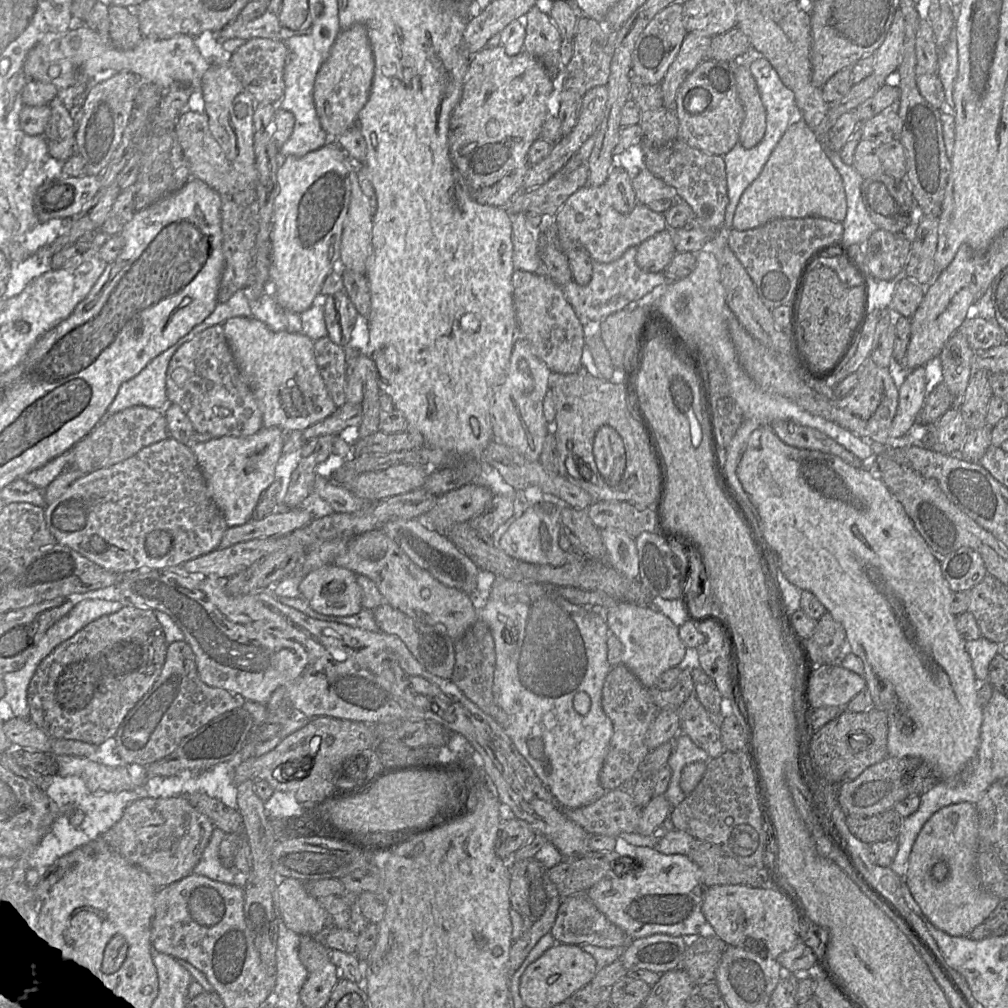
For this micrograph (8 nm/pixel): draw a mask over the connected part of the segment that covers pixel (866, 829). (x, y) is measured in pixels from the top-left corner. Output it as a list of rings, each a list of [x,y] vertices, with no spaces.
[[[894,809],[871,817],[847,816],[849,831],[862,842],[875,842],[897,839],[903,817]]]

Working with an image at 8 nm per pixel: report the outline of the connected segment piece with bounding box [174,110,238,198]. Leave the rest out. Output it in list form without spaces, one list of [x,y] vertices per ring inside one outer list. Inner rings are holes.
[[[184,111],[178,116],[174,125],[174,131],[189,164],[191,178],[203,181],[222,197],[232,198],[232,195],[237,193],[236,182],[238,172],[214,139],[209,129],[207,115],[195,111]]]

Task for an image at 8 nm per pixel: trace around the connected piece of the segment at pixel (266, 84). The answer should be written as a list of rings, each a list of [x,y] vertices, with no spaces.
[[[251,38],[238,47],[231,55],[228,65],[241,81],[255,104],[278,104],[284,95],[284,68],[288,49],[284,41],[268,38]]]

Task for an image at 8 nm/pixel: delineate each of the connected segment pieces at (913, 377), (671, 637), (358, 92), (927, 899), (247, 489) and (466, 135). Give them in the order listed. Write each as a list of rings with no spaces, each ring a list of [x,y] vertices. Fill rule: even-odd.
[[[922,366],[914,369],[898,392],[898,407],[889,431],[891,438],[911,434],[918,426],[918,416],[928,394],[925,369]]]
[[[625,601],[619,602],[614,607],[604,611],[604,615],[611,634],[617,636],[623,644],[622,664],[627,666],[646,688],[655,687],[663,672],[678,666],[685,658],[687,648],[679,637],[679,627],[661,612]]]
[[[355,24],[341,29],[328,58],[316,74],[313,91],[317,115],[330,138],[337,138],[357,126],[358,114],[369,97],[374,68],[375,62],[366,27]]]
[[[970,802],[952,804],[934,813],[924,824],[912,847],[905,882],[912,896],[920,906],[929,921],[943,932],[956,937],[967,936],[978,925],[984,923],[1000,903],[1000,899],[986,892],[979,881],[976,866],[978,851],[978,811],[976,805]],[[944,860],[949,865],[949,876],[943,882],[937,882],[932,877],[933,866]]]
[[[261,427],[255,434],[244,437],[214,437],[202,443],[189,443],[206,481],[210,496],[220,508],[228,527],[235,527],[253,518],[261,494],[275,481],[275,467],[282,455],[286,432],[278,427]]]
[[[499,45],[485,47],[471,57],[461,99],[450,116],[448,145],[451,161],[463,178],[472,200],[482,205],[506,207],[522,191],[529,168],[527,153],[540,138],[542,126],[549,116],[548,100],[554,89],[555,77],[538,59],[524,50],[509,56]]]

